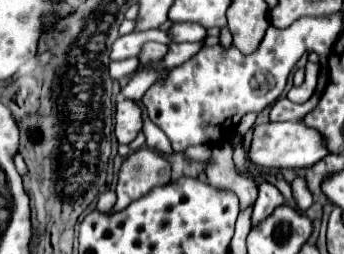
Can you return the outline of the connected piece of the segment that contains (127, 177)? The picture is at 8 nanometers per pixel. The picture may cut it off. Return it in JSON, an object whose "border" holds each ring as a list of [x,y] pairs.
{"border":[[[139,148],[121,164],[115,210],[127,208],[131,202],[149,194],[155,186],[165,186],[169,180],[171,164],[165,160],[165,156],[151,148]]]}

